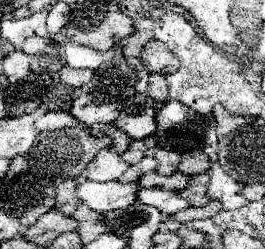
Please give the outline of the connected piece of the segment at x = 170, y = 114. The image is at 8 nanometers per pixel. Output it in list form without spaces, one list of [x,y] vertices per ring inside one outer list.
[[[168,99],[156,113],[158,147],[182,155],[178,171],[184,175],[206,173],[206,155],[202,153],[202,145],[196,141],[196,125],[210,119],[210,115],[212,111],[200,115],[176,99]]]

